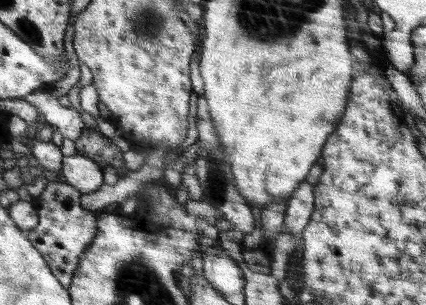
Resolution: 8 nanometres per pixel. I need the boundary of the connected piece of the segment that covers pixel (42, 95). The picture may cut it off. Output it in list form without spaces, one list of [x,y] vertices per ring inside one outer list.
[[[37,90],[30,95],[23,97],[44,114],[44,122],[56,126],[61,132],[62,138],[75,141],[85,126],[82,122],[80,109],[75,106],[64,107],[58,102],[58,98],[52,96],[50,90]]]

